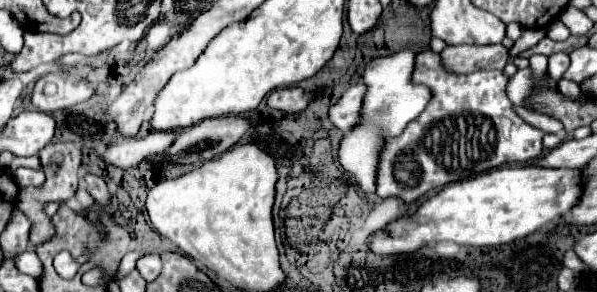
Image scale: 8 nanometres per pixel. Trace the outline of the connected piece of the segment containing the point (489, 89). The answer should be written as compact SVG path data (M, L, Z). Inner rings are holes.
M431 49L417 55L417 69L413 73L415 83L423 83L433 89L433 99L429 101L427 109L407 125L401 137L389 139L379 163L377 173L377 195L381 199L399 197L407 205L423 197L427 191L443 187L453 181L469 179L481 175L489 169L495 169L505 163L527 163L535 161L543 153L543 131L525 123L513 109L513 103L507 97L507 83L509 77L503 71L477 71L469 75L445 73L441 69L441 55L433 53Z

